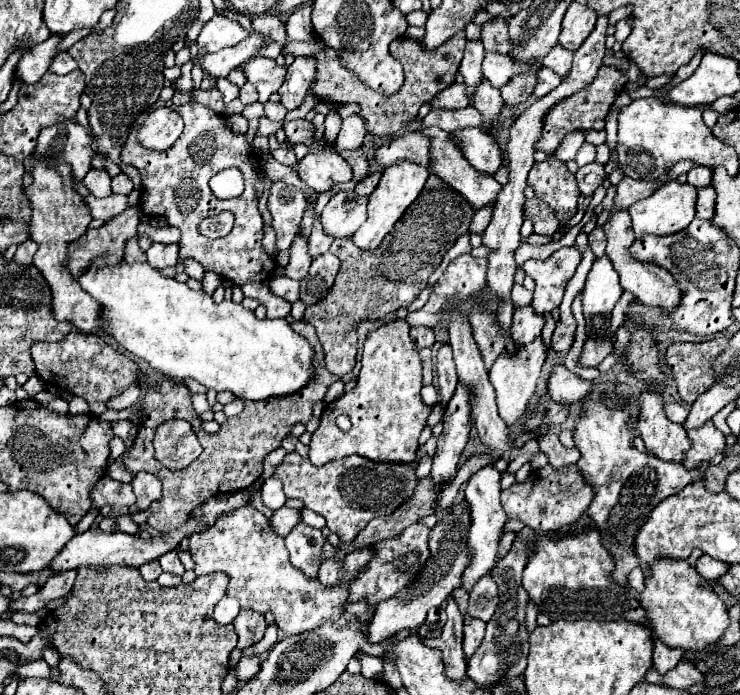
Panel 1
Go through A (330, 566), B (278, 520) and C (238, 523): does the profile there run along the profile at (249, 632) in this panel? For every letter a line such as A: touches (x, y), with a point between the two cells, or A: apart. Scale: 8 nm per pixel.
A: apart
B: apart
C: touches (253, 609)

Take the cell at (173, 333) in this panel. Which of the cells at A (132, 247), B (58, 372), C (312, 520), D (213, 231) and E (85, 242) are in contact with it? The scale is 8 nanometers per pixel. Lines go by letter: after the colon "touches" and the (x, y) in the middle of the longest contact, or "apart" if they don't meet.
A: touches (133, 260)
B: touches (116, 345)
C: apart
D: apart
E: touches (84, 270)

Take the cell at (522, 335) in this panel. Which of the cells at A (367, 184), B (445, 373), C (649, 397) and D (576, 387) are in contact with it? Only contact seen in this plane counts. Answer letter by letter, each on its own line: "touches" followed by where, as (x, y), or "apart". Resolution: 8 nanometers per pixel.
A: apart
B: apart
C: apart
D: apart

